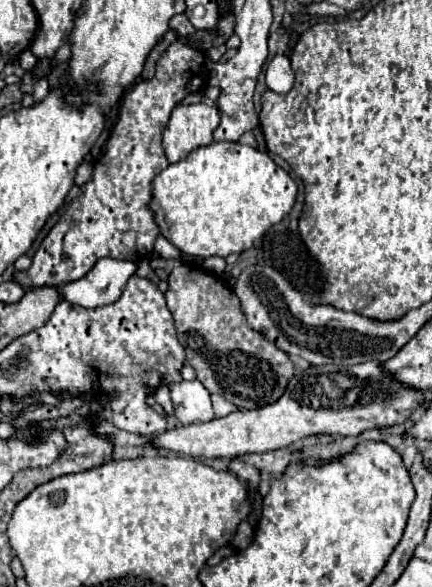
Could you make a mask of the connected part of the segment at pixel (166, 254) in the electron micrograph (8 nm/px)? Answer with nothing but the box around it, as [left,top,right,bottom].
[154,235,180,259]

